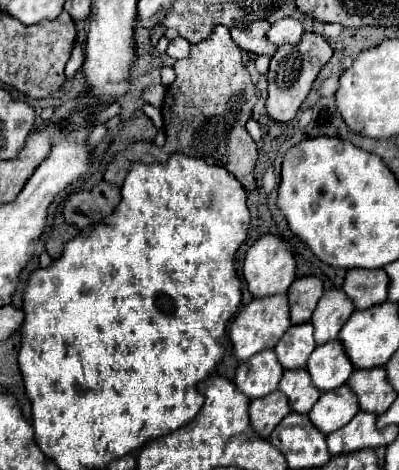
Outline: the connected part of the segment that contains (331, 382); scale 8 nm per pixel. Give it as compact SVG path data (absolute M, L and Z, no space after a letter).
M338 340L326 342L324 346L316 346L308 358L306 370L312 378L312 384L320 392L340 388L348 380L348 376L354 372Z

